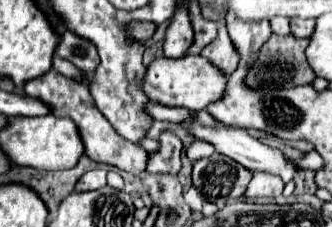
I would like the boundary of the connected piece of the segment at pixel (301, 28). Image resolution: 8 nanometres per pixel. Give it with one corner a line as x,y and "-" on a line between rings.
291,20
291,30
295,38
311,38
313,30
315,30
315,20

